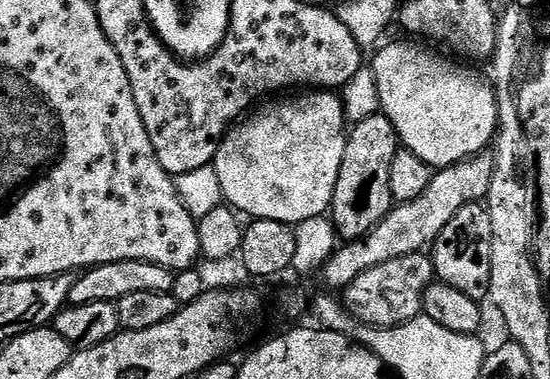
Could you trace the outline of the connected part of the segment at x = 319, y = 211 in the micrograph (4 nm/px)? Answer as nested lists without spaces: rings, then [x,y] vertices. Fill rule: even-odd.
[[[308,91],[305,92],[305,94],[305,97],[296,97],[300,95],[289,96],[292,97],[289,101],[273,100],[271,103],[268,103],[273,103],[273,105],[265,104],[263,107],[260,107],[265,107],[265,109],[257,108],[247,119],[241,120],[239,123],[233,125],[218,147],[214,168],[218,175],[218,183],[220,184],[223,200],[227,202],[233,210],[243,214],[245,218],[258,221],[262,219],[274,219],[278,223],[286,223],[287,225],[295,227],[303,223],[306,219],[325,216],[332,208],[334,187],[338,183],[338,171],[342,167],[342,155],[346,151],[346,143],[348,142],[349,134],[349,130],[346,128],[346,118],[344,116],[344,103],[343,100],[332,91]]]

